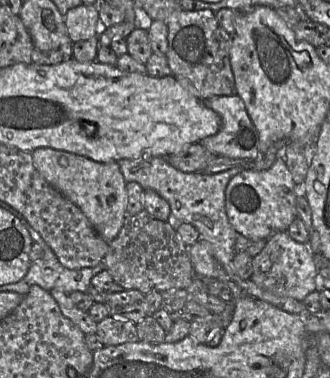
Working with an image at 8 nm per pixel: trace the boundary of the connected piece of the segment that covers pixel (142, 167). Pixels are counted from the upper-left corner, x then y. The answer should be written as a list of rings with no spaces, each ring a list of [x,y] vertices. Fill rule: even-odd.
[[[146,156],[136,160],[121,159],[117,163],[126,182],[137,182],[144,190],[154,190],[169,203],[173,222],[177,226],[187,222],[196,228],[200,239],[210,244],[216,260],[222,265],[230,280],[234,281],[245,293],[291,314],[299,316],[311,314],[301,301],[275,295],[260,288],[251,279],[240,279],[234,272],[233,259],[236,255],[235,243],[238,232],[232,227],[226,214],[225,190],[236,174],[249,167],[237,166],[217,173],[182,172],[162,156]]]

